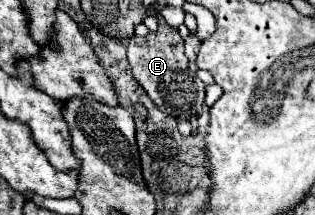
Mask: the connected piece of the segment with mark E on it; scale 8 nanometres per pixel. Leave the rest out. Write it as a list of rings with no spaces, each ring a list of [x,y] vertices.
[[[160,21],[156,33],[148,33],[144,37],[138,35],[130,37],[128,61],[134,79],[144,87],[144,91],[158,105],[160,111],[174,115],[178,121],[200,115],[204,107],[206,85],[196,75],[190,73],[188,59],[184,55],[184,39],[180,37],[176,27],[170,27],[166,21]]]

